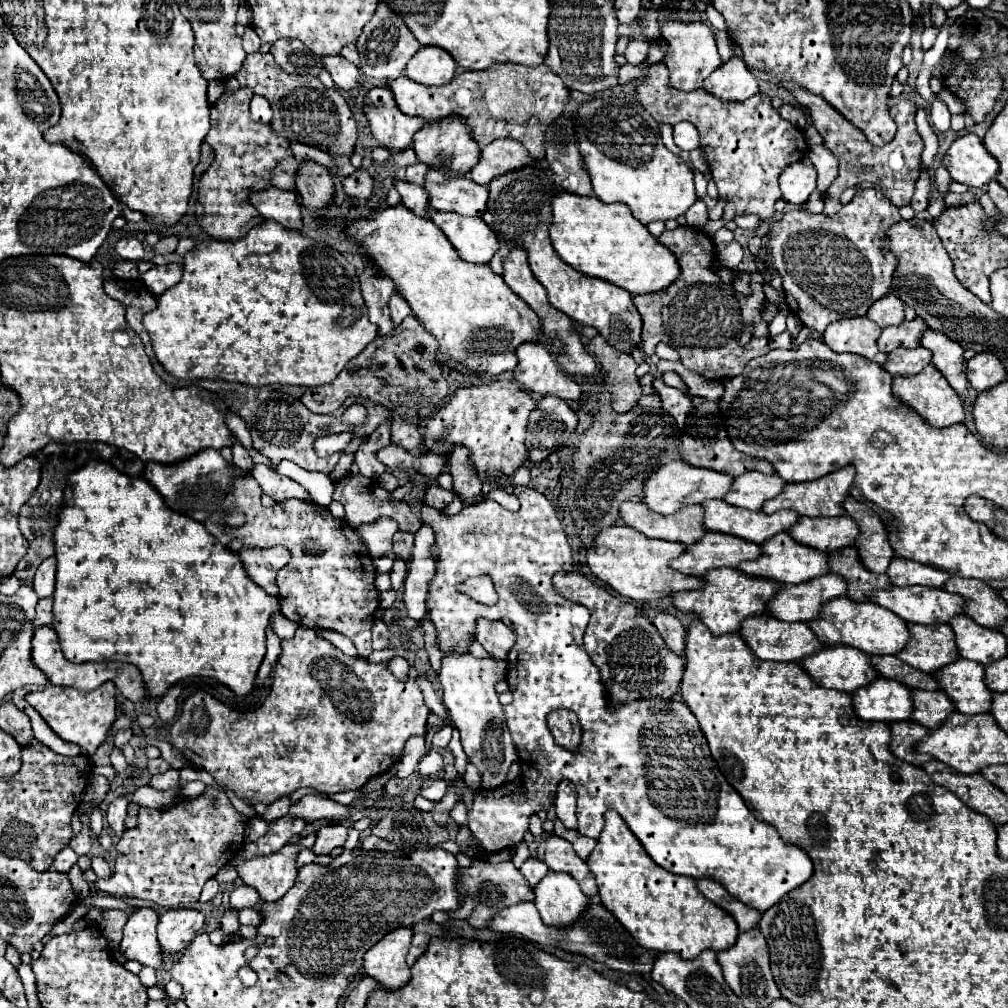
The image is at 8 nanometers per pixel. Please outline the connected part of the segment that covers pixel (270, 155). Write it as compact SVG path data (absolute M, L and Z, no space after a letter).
M250 89L224 91L216 103L210 107L210 131L206 143L216 151L216 159L202 175L198 185L198 201L204 207L200 229L222 241L236 241L244 237L252 227L262 223L260 213L250 205L248 195L252 191L270 187L270 169L276 161L290 157L290 143L280 139L268 123L256 123L250 119Z

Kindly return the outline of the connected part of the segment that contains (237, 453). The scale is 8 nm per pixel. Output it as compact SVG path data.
M234 441L232 453L234 453L234 465L236 465L238 469L242 469L242 471L244 471L244 475L250 475L250 473L252 473L254 463L252 463L252 459L248 457L248 451L246 451L238 441Z

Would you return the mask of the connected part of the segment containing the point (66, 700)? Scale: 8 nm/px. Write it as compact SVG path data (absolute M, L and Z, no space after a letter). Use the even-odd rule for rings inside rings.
M104 683L98 689L84 691L72 687L46 685L40 691L28 693L26 701L42 715L48 727L68 743L80 747L82 755L92 757L96 749L104 743L114 719L116 719L116 687L112 683Z

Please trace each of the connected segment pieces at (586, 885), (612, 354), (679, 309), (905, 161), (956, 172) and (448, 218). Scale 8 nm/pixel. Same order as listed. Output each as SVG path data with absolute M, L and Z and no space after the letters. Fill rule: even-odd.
M548 835L546 839L542 839L542 843L538 847L538 859L544 861L556 873L572 875L578 881L580 889L588 897L598 895L598 887L596 887L594 875L590 873L586 861L582 861L574 853L570 841L562 839L562 837L556 837L556 835Z
M600 335L590 339L588 353L594 355L596 363L602 365L604 381L612 393L614 411L618 413L630 411L642 395L642 387L638 383L638 377L634 375L638 367L636 361L630 355L610 347Z
M678 227L674 231L664 231L658 237L658 243L674 253L680 267L680 277L660 293L656 291L632 297L644 321L642 349L646 355L654 355L656 345L664 341L676 351L688 351L690 371L696 371L704 379L720 381L740 375L750 359L770 351L768 325L760 317L766 299L760 273L752 273L752 295L740 297L732 289L732 283L724 285L720 277L710 269L714 261L714 245L706 239L706 233L692 231L690 227ZM746 325L754 325L756 329L750 343L746 347L740 347L740 329Z
M784 83L784 87L792 93L792 97L796 99L796 103L804 109L808 109L810 113L810 119L814 123L814 127L818 129L818 133L824 137L824 145L836 155L838 159L838 177L836 181L828 187L826 195L824 195L824 201L826 201L826 207L824 207L824 213L826 215L836 215L842 205L840 205L840 195L844 189L848 187L854 187L862 181L868 181L868 183L876 183L880 185L884 197L896 205L896 207L904 207L904 205L910 205L910 199L912 199L912 193L914 193L914 185L916 185L916 179L920 177L920 155L922 155L922 149L924 149L924 143L922 143L922 137L916 129L916 105L914 101L910 99L902 99L896 107L890 109L894 121L898 123L898 131L896 131L896 137L884 145L884 147L874 147L870 145L862 131L852 127L850 121L842 119L842 115L838 115L838 111L832 111L832 107L820 99L818 95L812 95L810 91L804 91L800 87L796 87L794 83Z
M974 133L958 137L946 151L942 165L954 181L968 187L984 187L998 173L998 161L986 151Z
M432 211L430 219L444 231L460 259L488 265L500 249L496 233L480 217L464 217L456 213Z

